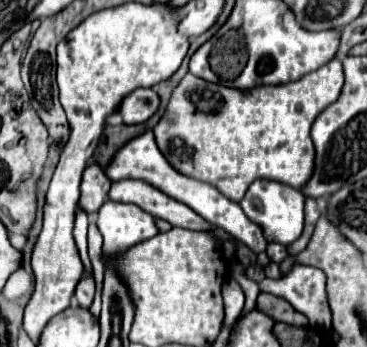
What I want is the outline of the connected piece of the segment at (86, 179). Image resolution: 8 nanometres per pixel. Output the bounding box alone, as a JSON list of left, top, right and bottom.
[78,164,110,214]

